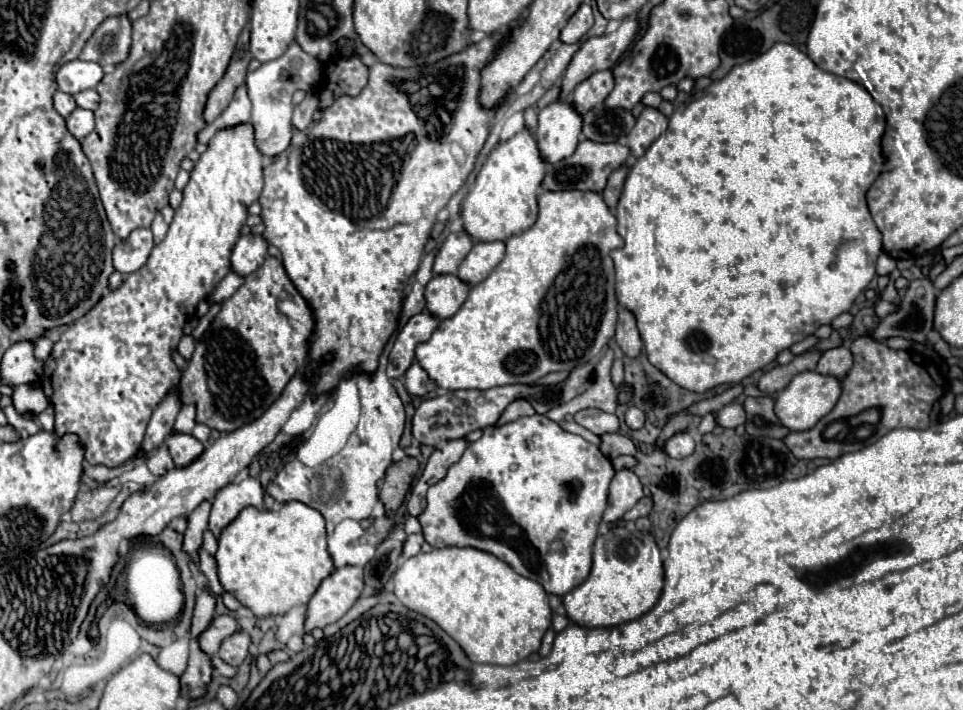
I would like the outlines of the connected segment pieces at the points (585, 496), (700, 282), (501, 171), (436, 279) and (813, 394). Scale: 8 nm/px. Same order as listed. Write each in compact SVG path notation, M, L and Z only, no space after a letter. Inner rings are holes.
M545 415L521 417L513 423L487 427L479 441L469 443L463 457L449 467L445 479L427 491L427 507L419 515L425 541L435 547L475 547L509 563L519 575L543 585L549 595L567 595L591 571L591 547L607 507L609 481L615 469L597 445L563 431Z
M775 43L767 53L755 57L753 61L747 61L743 65L735 65L721 81L711 83L707 89L698 91L683 105L679 105L675 109L675 113L669 117L669 127L667 131L647 149L647 153L643 157L637 159L637 163L629 169L629 175L625 179L625 187L623 193L619 197L619 205L617 205L617 233L625 239L625 245L621 249L613 249L611 251L611 259L615 263L615 295L617 295L617 303L625 309L631 309L631 313L635 315L635 321L639 321L639 333L641 339L645 343L645 353L651 361L651 365L655 365L659 371L663 371L671 381L675 381L679 387L691 391L691 393L705 393L717 385L723 383L739 383L741 379L745 379L747 375L755 373L757 369L767 367L783 349L789 349L793 343L805 339L805 327L807 327L807 335L813 335L817 331L817 327L831 323L837 315L845 313L851 309L855 297L867 289L869 281L875 277L875 261L881 253L881 233L875 227L869 209L867 209L867 201L865 201L865 191L869 189L869 185L877 179L877 175L883 171L883 155L881 155L881 135L883 135L885 123L877 117L875 113L875 101L873 97L867 93L865 87L845 79L845 77L837 77L833 73L827 73L823 69L819 69L805 53L801 53L797 47L787 45L787 43Z
M523 129L507 143L495 147L477 175L473 191L461 203L463 229L473 241L505 241L527 231L537 219L537 189L545 175L545 161L539 155L533 135Z
M433 275L429 285L425 287L425 309L439 321L443 317L451 317L451 313L459 311L459 305L467 299L469 287L459 281L457 275Z
M803 371L795 375L783 391L779 391L775 413L789 431L807 431L835 407L835 401L839 401L839 393L841 381L837 377L823 377L817 371Z

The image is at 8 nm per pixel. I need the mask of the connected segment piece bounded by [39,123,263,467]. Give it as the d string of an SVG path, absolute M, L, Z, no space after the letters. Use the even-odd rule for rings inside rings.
M247 123L219 131L209 141L209 149L201 153L195 163L167 237L155 245L147 265L127 275L127 281L123 281L115 293L107 293L95 309L69 325L53 345L39 383L55 409L57 437L75 433L79 445L83 445L87 463L119 467L137 453L155 405L159 405L159 401L163 401L179 383L181 371L173 363L173 351L183 337L185 321L193 317L197 303L207 301L219 281L231 271L231 249L247 221L247 207L259 199L261 189L263 155L253 145L253 127Z

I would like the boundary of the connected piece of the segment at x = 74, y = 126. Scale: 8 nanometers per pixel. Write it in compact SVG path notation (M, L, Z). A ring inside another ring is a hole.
M77 107L69 117L67 117L67 129L77 137L77 139L83 139L87 137L95 127L95 117L93 117L93 111L89 109L81 109Z

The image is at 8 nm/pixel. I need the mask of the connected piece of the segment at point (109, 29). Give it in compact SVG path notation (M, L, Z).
M127 15L105 19L87 39L79 59L95 61L101 67L119 65L127 59L131 49L131 21Z

